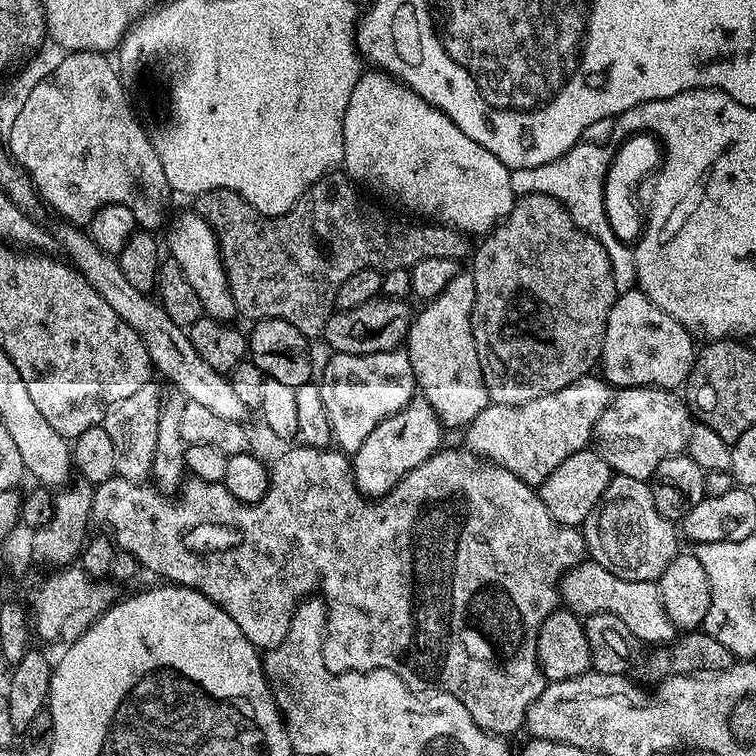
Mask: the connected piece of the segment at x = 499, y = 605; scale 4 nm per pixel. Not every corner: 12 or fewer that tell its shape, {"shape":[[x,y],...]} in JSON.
{"shape":[[295,446],[223,483],[95,485],[145,573],[258,650],[525,727],[584,533],[445,447],[379,498]]}

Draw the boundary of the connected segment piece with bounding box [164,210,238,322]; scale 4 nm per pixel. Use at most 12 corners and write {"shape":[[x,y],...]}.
{"shape":[[192,210],[164,248],[209,319],[238,313],[212,228]]}

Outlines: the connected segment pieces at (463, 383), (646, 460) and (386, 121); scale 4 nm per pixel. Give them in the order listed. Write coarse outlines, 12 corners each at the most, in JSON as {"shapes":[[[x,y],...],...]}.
{"shapes":[[[460,270],[409,323],[422,399],[460,430],[490,402]],[[620,388],[598,418],[595,451],[648,482],[687,449],[679,391]],[[379,70],[346,105],[347,179],[469,237],[510,169]]]}

